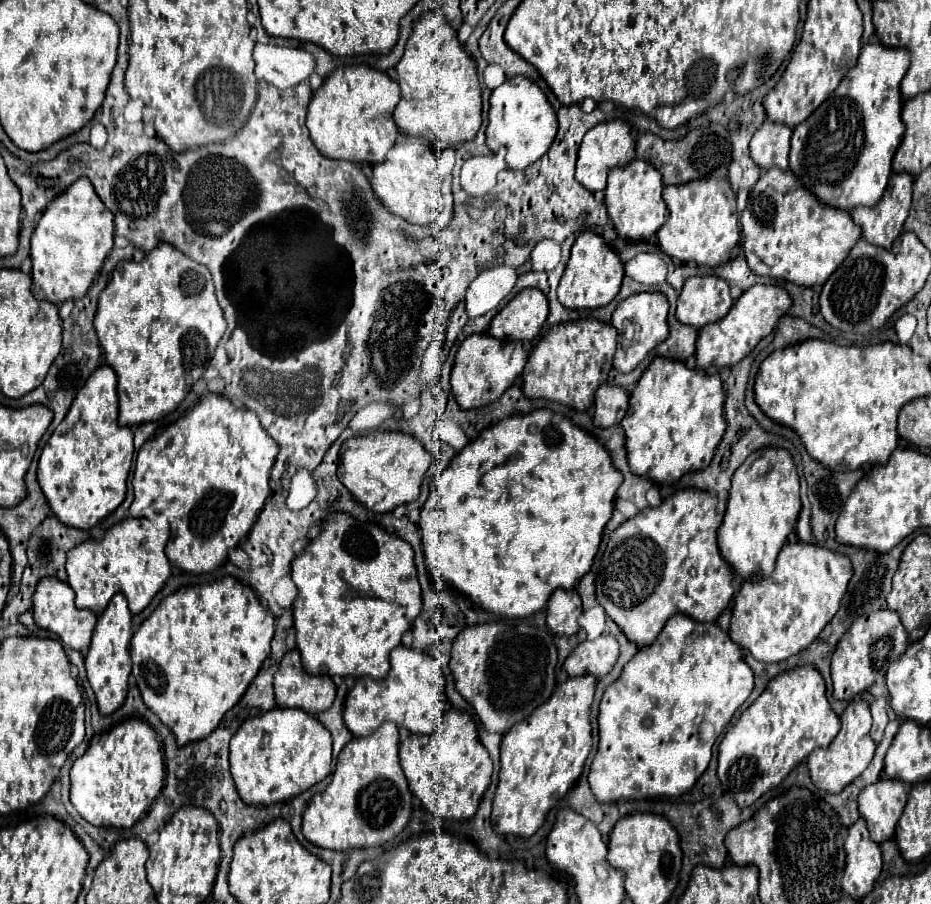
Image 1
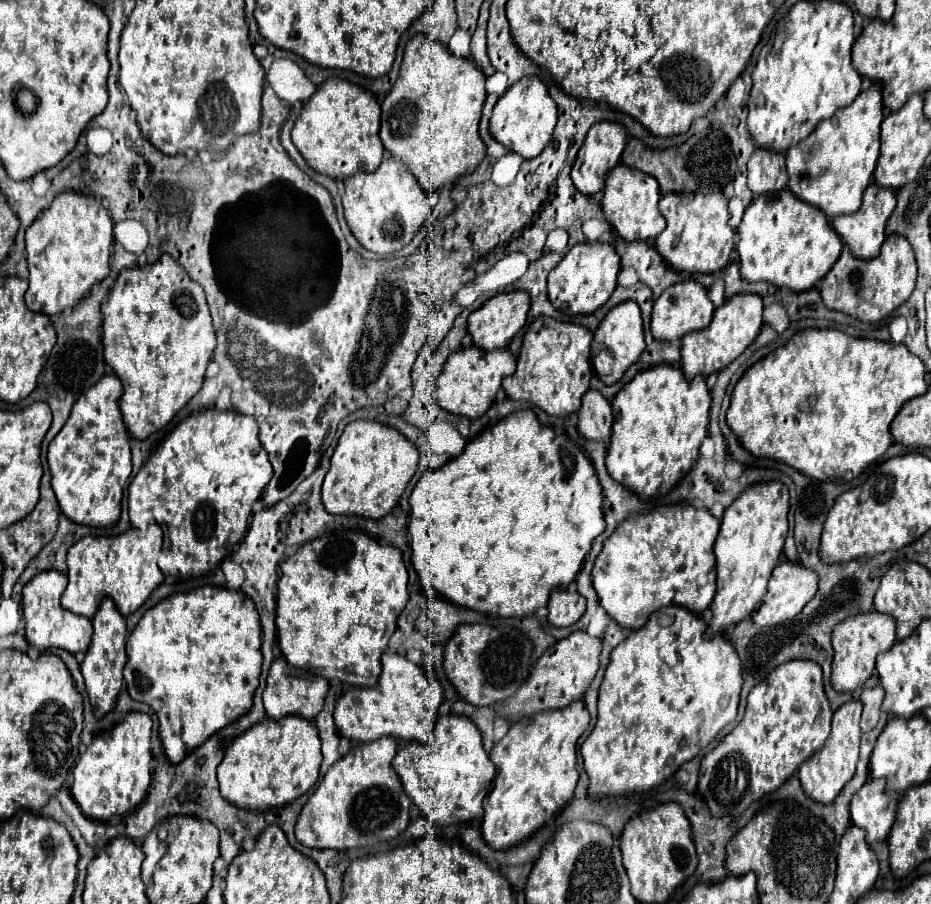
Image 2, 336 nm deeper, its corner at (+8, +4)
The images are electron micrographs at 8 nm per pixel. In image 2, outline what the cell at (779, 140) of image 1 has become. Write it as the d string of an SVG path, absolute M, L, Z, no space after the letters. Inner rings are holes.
M755 148L747 164L747 186L753 194L769 194L787 188L785 156L779 152Z

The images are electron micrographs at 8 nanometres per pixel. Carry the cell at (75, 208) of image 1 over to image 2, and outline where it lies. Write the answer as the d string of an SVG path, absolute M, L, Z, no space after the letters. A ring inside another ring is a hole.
M77 192L57 194L51 206L25 232L29 290L25 302L29 310L55 316L65 308L73 308L93 284L109 274L109 258L113 244L113 220L95 196Z

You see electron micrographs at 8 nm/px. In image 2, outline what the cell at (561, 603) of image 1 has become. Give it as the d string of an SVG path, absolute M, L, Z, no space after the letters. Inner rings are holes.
M555 588L551 592L549 604L547 604L547 620L557 626L571 626L575 624L585 612L585 600L579 592L569 592L569 590L559 590Z

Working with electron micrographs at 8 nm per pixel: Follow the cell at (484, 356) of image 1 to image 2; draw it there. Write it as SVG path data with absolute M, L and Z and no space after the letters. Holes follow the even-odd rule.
M471 346L459 352L453 352L447 358L443 372L437 378L437 404L445 412L475 420L489 410L497 390L501 388L503 378L511 376L511 372L515 372L515 358L505 350L483 352L481 348Z

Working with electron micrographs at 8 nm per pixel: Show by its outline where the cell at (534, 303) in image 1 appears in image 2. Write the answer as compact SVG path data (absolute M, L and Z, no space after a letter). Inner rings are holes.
M513 290L497 294L469 316L467 332L477 348L483 350L503 348L525 326L527 312L529 312L527 292Z

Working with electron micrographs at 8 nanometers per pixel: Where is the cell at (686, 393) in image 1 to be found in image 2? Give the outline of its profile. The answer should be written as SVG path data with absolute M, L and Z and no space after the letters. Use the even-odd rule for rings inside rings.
M657 364L655 368L645 368L629 384L625 384L611 404L615 416L611 444L607 450L607 470L611 472L611 478L619 480L625 488L631 488L631 492L635 492L641 500L671 492L695 464L699 446L707 436L711 394L705 378L695 376L693 380L685 380L681 370L669 364Z

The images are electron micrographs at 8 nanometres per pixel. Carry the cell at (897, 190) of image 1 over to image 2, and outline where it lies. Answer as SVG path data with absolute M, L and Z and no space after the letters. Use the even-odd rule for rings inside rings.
M869 184L865 194L863 194L861 208L857 212L849 214L849 216L835 216L831 220L831 226L855 258L861 258L861 260L875 258L875 256L879 256L879 248L885 240L885 224L887 224L891 212L895 210L895 204L897 202L895 202L895 192L893 190L879 188L879 184Z

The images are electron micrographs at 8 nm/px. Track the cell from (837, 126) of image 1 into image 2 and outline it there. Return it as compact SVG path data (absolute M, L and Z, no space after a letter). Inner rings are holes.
M879 86L861 92L853 104L821 120L817 128L787 152L789 190L799 200L817 206L825 216L851 214L859 210L861 196L873 180L879 158L879 126L883 122L883 100Z

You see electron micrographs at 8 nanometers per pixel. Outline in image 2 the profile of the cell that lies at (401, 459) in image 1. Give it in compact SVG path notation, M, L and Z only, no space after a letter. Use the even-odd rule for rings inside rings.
M355 420L347 424L323 480L321 500L325 510L329 514L349 514L373 520L387 516L397 508L399 498L417 470L417 460L419 450L395 428L373 420Z

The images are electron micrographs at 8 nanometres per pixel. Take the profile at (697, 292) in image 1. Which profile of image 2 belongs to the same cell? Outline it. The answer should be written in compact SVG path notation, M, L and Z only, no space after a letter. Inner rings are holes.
M687 280L687 282L679 282L673 284L671 288L667 288L667 292L663 292L655 304L653 304L653 316L651 316L651 334L655 336L655 340L679 340L681 336L685 336L687 332L695 332L695 330L703 330L705 326L709 326L711 316L713 316L713 302L707 298L707 290L695 282L695 280Z

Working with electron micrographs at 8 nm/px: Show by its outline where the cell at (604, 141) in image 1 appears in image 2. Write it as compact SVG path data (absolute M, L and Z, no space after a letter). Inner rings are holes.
M617 122L593 124L579 154L577 154L573 170L571 170L571 178L573 178L573 184L577 186L577 190L583 192L585 196L601 192L605 188L605 176L609 170L613 170L619 164L625 144L627 144L627 130L621 124L617 124Z

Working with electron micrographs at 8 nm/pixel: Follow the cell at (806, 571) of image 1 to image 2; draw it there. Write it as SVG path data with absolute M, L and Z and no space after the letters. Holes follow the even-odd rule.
M781 562L773 570L761 606L753 612L753 622L759 626L771 626L791 620L815 596L815 588L815 572L807 572L807 568L799 564Z

